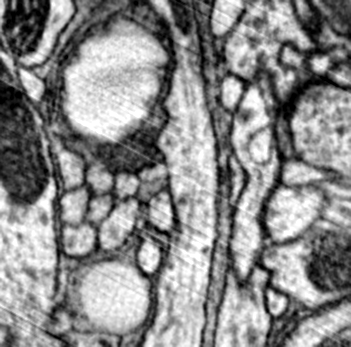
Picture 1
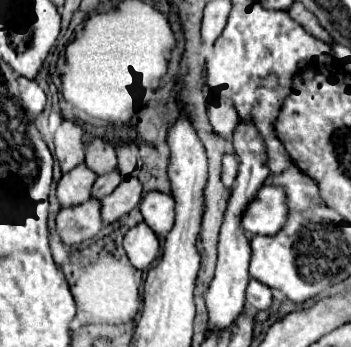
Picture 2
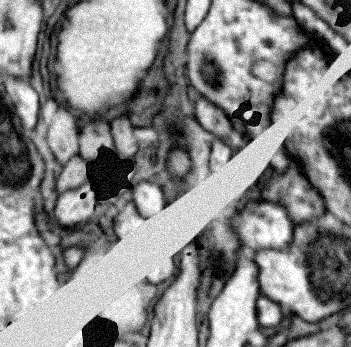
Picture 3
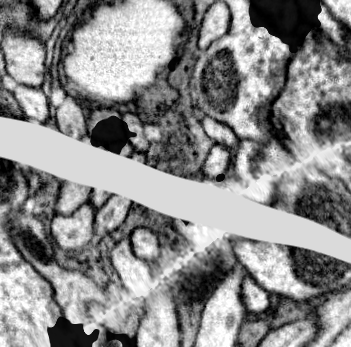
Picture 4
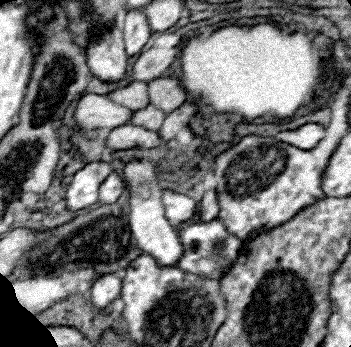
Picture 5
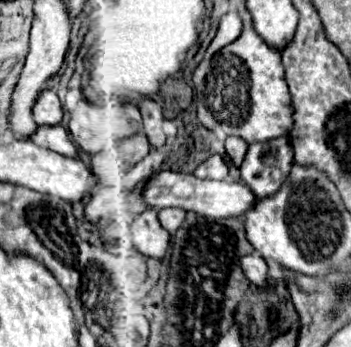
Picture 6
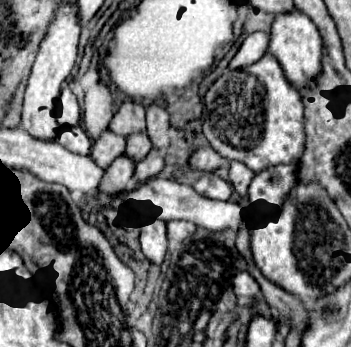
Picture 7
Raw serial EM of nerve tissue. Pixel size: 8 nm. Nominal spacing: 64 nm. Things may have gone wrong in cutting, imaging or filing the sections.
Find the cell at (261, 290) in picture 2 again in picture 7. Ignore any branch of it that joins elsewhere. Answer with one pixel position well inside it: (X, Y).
(245, 285)

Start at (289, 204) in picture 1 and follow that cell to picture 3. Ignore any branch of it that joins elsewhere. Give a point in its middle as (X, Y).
(258, 226)

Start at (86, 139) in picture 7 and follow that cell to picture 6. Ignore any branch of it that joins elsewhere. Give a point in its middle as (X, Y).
(54, 138)

